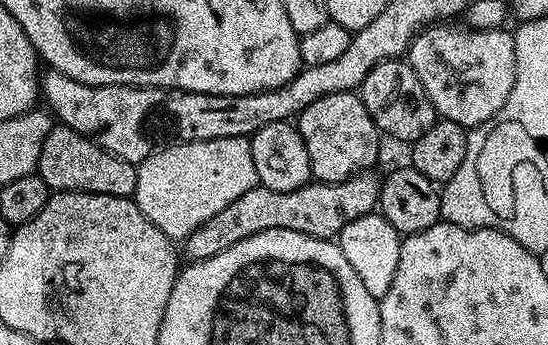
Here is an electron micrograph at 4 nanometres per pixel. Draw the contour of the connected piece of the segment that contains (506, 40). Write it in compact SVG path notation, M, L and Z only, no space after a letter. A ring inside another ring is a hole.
M439 23L423 29L410 44L408 63L416 79L420 79L435 114L443 121L460 123L463 129L469 131L492 119L496 111L508 103L512 83L516 83L516 47L513 36L505 28L471 29L454 24L458 23Z

